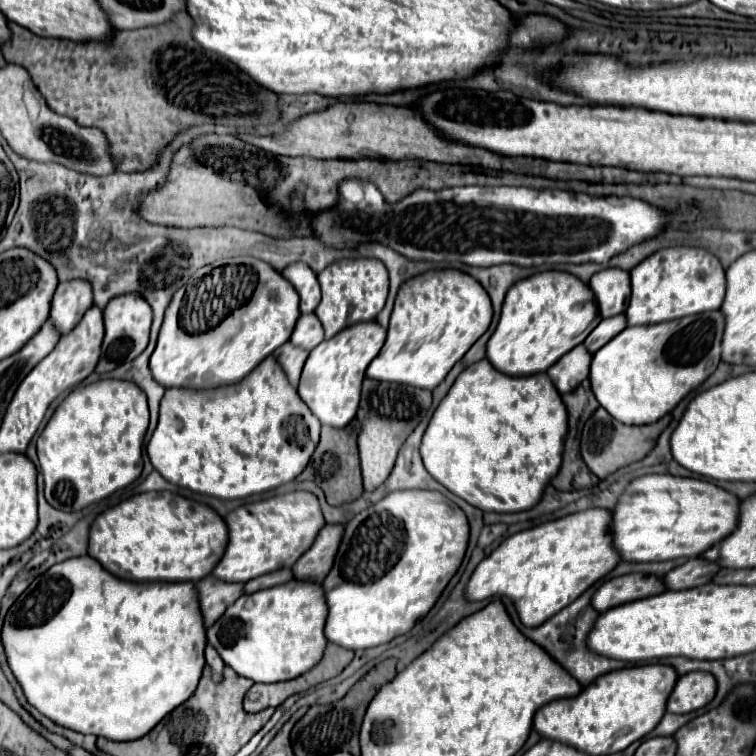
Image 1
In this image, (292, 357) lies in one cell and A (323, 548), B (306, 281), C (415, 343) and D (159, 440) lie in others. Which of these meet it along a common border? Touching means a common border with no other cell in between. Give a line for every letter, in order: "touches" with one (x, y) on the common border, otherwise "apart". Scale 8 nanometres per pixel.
A: apart
B: apart
C: apart
D: touches (283, 371)

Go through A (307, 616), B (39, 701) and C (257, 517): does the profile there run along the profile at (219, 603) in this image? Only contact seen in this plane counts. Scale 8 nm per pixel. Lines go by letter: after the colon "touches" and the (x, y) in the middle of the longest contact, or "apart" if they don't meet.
A: touches (225, 611)
B: touches (199, 605)
C: touches (226, 580)

